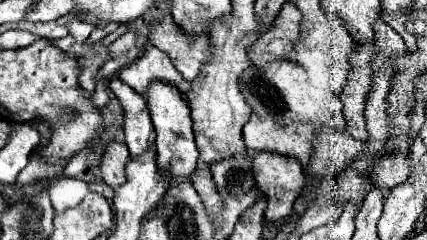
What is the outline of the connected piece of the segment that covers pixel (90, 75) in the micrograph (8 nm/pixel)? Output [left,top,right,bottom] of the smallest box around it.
[52,36,106,92]

